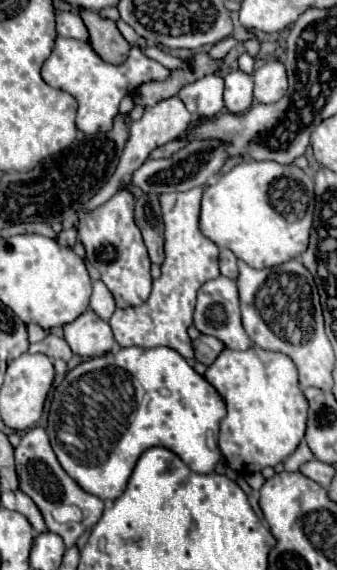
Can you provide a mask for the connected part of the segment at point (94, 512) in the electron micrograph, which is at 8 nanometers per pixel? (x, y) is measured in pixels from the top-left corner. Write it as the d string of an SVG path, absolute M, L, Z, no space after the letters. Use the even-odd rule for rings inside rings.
M34 427L30 431L26 431L26 435L22 437L20 445L16 447L16 471L18 471L18 479L20 479L20 491L24 491L36 505L38 509L42 511L44 519L46 519L46 525L52 533L60 535L66 543L66 547L72 547L76 543L76 539L88 529L88 527L94 527L98 523L98 519L102 517L102 511L104 511L104 503L102 499L86 493L80 489L80 485L68 477L68 473L60 467L52 447L50 447L50 441L48 441L48 435L42 427ZM56 503L70 503L70 505L78 505L82 509L82 515L84 519L80 523L72 523L72 525L60 525L52 519L50 515L50 509L52 505Z

